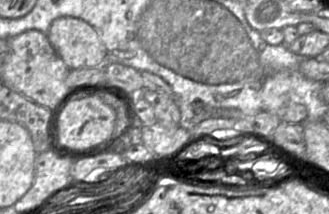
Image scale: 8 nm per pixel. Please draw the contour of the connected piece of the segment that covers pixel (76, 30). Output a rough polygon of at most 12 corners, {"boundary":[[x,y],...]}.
{"boundary":[[80,18],[46,34],[70,70],[102,66],[106,48]]}

